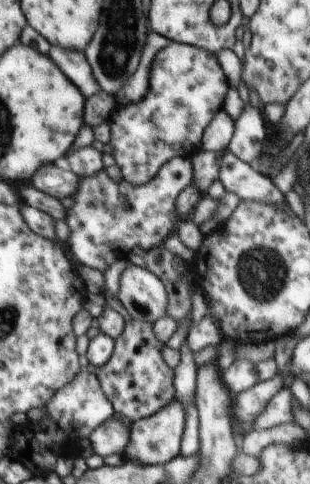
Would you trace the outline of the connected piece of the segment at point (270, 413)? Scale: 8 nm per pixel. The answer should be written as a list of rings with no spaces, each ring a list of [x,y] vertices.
[[[281,388],[279,393],[269,400],[263,411],[255,418],[253,429],[269,429],[269,427],[280,423],[293,423],[294,415],[290,403],[292,397],[292,391],[289,388]]]

